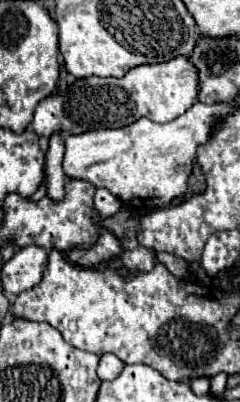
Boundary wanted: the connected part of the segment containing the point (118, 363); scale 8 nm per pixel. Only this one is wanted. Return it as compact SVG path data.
M102 354L98 364L98 376L100 380L114 380L124 368L124 362L114 354Z

